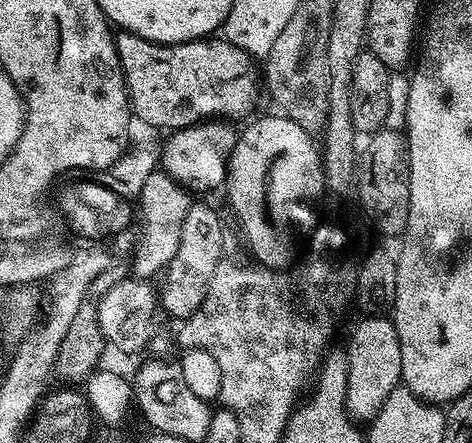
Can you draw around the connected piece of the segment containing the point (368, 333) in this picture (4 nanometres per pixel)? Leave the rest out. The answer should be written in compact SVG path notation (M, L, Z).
M387 315L364 316L356 324L346 347L348 377L346 396L348 410L360 422L371 421L378 415L382 402L402 381L402 342L398 342L398 330Z

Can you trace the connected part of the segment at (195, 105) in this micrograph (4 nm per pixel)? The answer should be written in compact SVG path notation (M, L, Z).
M123 30L117 31L114 36L116 42L116 53L120 59L120 65L124 71L124 85L128 87L128 103L130 112L133 117L136 116L144 124L149 124L152 128L168 128L167 130L179 130L181 128L189 128L191 124L207 122L213 118L232 118L228 116L244 116L256 104L256 95L262 92L262 84L256 81L256 72L258 76L258 68L256 70L253 57L247 56L238 46L234 46L228 40L223 38L205 38L202 40L191 40L185 44L155 44L146 38L142 38L133 32Z

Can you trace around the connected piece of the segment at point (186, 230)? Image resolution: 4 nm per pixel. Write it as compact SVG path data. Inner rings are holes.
M193 203L191 210L186 214L186 222L182 226L182 238L178 242L178 254L168 263L168 267L162 273L164 289L161 287L158 292L158 304L172 316L177 316L177 321L183 322L202 306L202 298L206 298L206 290L210 286L210 278L214 278L214 270L224 260L222 250L222 228L224 220L208 204Z

